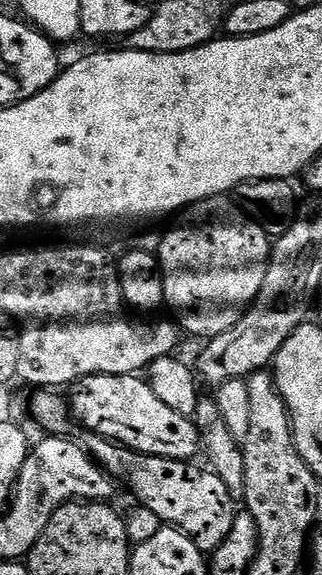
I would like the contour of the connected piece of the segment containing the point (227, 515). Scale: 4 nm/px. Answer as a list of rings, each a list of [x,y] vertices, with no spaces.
[[[90,435],[88,437],[87,451],[110,476],[121,480],[133,491],[133,496],[140,507],[159,514],[162,525],[180,528],[199,546],[199,550],[206,554],[213,553],[223,543],[223,538],[231,534],[231,528],[235,526],[235,518],[239,511],[238,501],[234,500],[231,490],[223,486],[223,478],[219,478],[208,467],[196,468],[196,463],[184,460],[168,460],[158,456],[144,456],[142,452],[135,452],[132,448],[124,447],[114,441],[104,439],[100,436]]]

